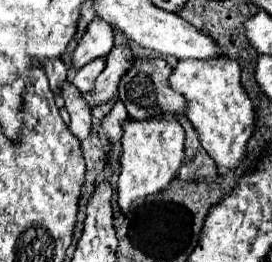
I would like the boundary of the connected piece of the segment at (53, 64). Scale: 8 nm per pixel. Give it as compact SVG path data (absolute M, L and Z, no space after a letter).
M56 59L56 61L46 61L46 63L44 63L44 71L46 71L46 75L48 75L50 89L58 95L60 89L62 89L62 85L68 81L68 69L66 69L66 65L64 65L60 59Z

